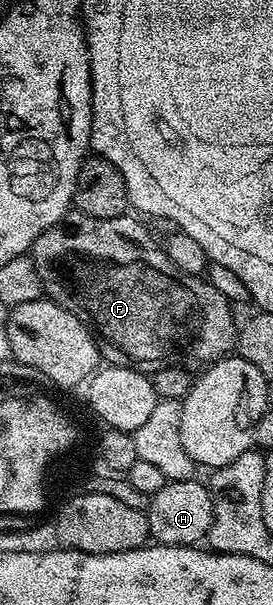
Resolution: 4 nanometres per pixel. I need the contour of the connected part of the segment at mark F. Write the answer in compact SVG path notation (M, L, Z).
M70 214L62 223L54 224L40 238L36 238L32 255L40 278L46 276L43 288L50 284L46 296L72 314L81 316L99 337L110 336L118 348L126 348L124 358L127 365L140 372L153 374L161 368L172 368L183 363L182 359L194 344L194 356L209 366L235 351L238 342L239 321L234 321L232 302L210 284L209 279L190 276L173 264L165 251L150 237L150 232L141 224L141 219L127 214L120 218L88 218L81 214Z

